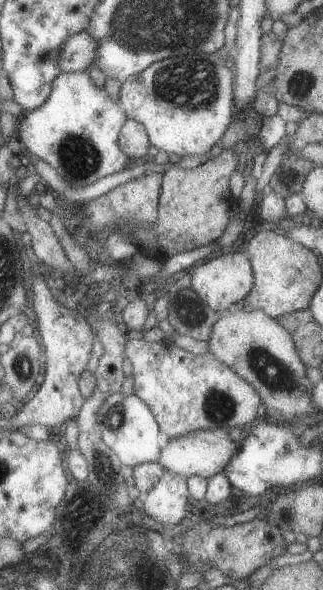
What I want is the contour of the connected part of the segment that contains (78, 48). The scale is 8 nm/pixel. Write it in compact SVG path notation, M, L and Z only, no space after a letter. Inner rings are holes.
M86 31L74 33L66 38L57 65L64 71L84 71L93 64L97 51L95 38Z

